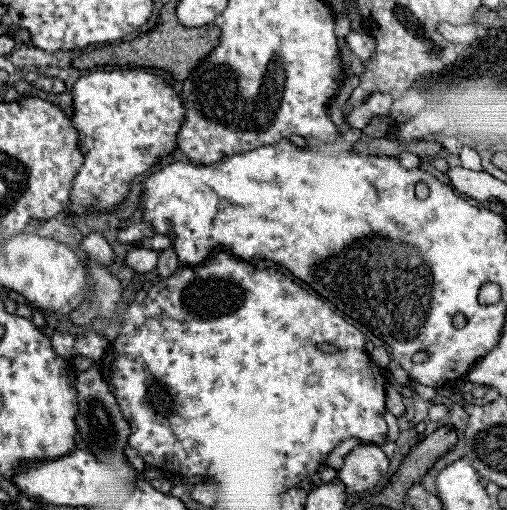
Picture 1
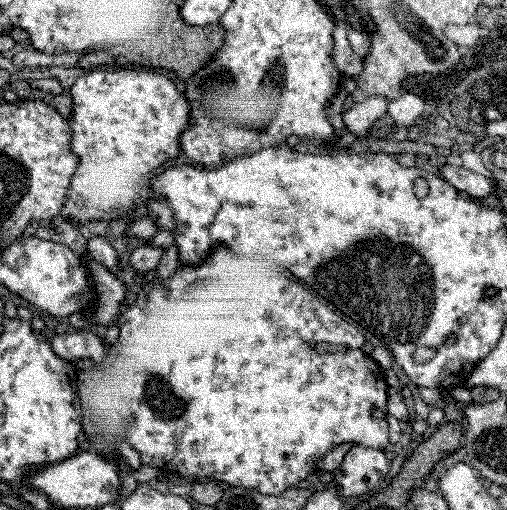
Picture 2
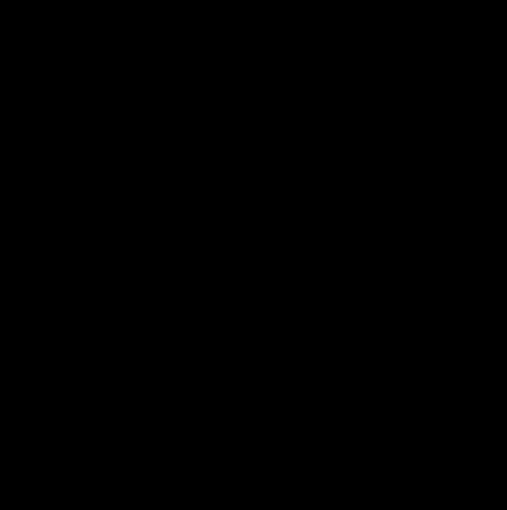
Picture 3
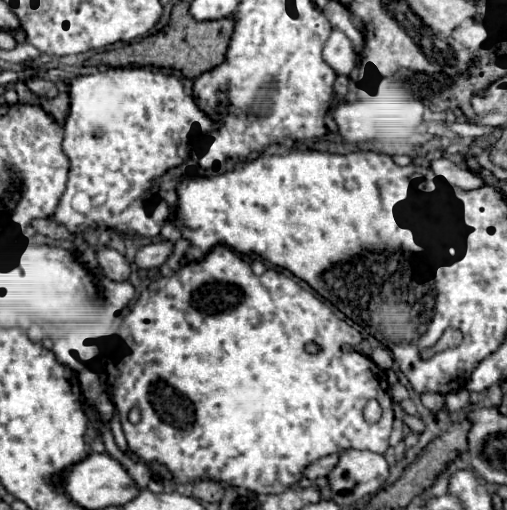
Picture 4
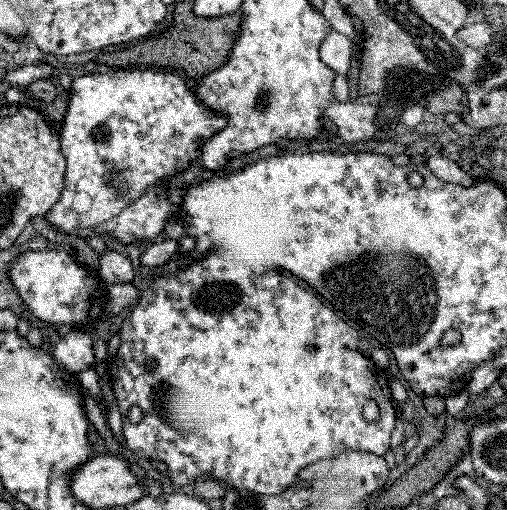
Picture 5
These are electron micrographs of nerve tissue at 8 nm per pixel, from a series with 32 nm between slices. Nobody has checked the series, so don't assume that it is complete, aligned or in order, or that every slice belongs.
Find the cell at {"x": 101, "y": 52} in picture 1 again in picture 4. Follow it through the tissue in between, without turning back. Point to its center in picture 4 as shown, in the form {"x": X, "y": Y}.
{"x": 195, "y": 47}

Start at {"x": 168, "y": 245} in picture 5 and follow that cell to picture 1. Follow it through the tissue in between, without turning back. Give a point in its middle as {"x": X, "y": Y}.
{"x": 141, "y": 260}

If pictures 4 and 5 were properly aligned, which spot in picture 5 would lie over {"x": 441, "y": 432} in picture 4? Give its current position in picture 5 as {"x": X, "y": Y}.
{"x": 441, "y": 432}

